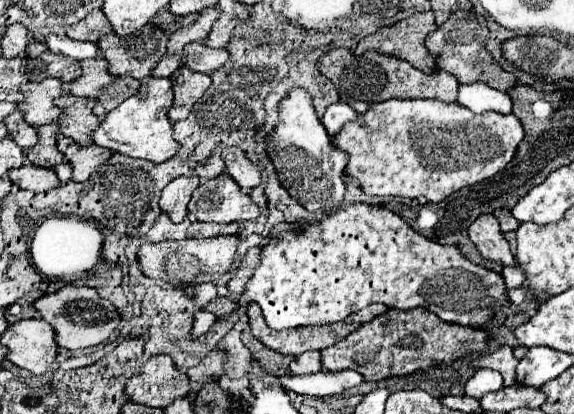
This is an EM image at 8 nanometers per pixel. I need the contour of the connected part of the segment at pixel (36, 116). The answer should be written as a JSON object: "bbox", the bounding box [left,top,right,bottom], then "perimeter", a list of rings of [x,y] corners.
{"bbox":[18,79,64,127],"perimeter":[[[44,79],[40,83],[20,85],[24,95],[18,109],[24,113],[24,119],[32,127],[54,123],[58,119],[58,109],[54,109],[54,99],[64,95],[64,83],[58,79]]]}

